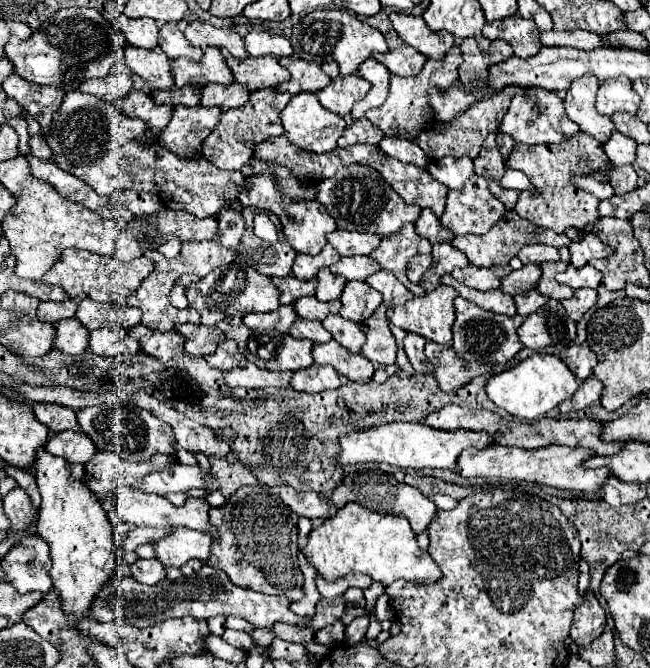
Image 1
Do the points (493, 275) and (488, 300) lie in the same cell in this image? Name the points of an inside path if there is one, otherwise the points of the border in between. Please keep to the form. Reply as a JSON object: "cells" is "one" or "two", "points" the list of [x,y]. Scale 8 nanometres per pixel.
{"cells":"two","points":[[451,274],[462,285],[468,286],[469,288],[474,288],[475,290],[489,291],[500,289]]}

